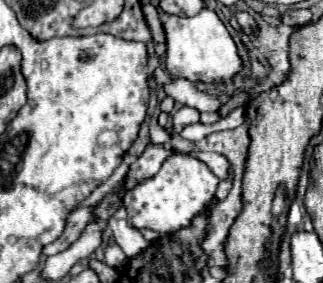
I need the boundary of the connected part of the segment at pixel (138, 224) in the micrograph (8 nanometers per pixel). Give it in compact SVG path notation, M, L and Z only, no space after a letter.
M174 153L164 167L150 179L138 183L124 195L128 223L136 229L154 229L158 233L172 233L188 223L210 203L216 193L218 177L202 161L184 153Z

